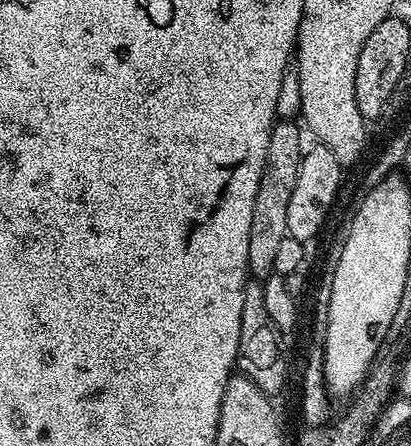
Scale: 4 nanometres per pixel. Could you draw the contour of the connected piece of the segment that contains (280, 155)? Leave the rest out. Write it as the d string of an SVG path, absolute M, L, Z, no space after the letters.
M294 120L275 121L268 140L268 156L260 184L256 188L256 204L252 207L252 232L248 236L248 264L255 279L270 277L276 264L276 248L288 237L288 199L296 189L296 176L300 176L300 164L304 153L303 131Z

